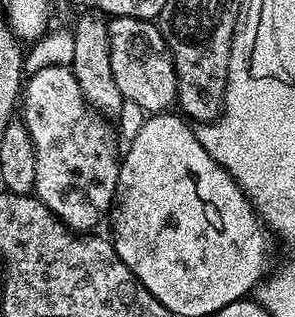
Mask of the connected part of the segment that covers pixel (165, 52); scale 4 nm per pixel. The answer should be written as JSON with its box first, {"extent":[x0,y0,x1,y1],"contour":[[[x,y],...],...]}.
{"extent":[107,16,179,114],"contour":[[[116,16],[108,23],[107,33],[111,39],[113,78],[117,78],[117,90],[121,90],[124,101],[128,105],[136,104],[143,114],[168,111],[176,103],[179,91],[171,51],[158,23]]]}

